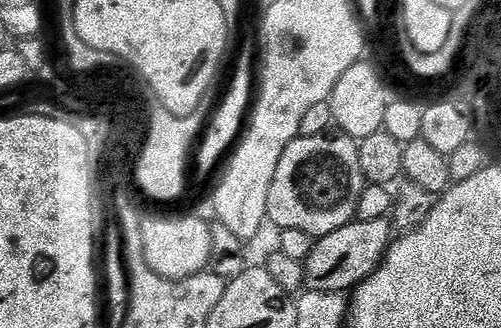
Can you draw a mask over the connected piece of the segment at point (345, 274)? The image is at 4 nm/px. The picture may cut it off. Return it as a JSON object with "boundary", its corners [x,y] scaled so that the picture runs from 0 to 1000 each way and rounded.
{"boundary":[[[747,665],[747,677],[709,668],[683,689],[683,701],[667,701],[637,723],[613,793],[605,796],[609,869],[627,887],[701,893],[739,835],[750,829],[784,729],[784,686],[762,665]]]}

